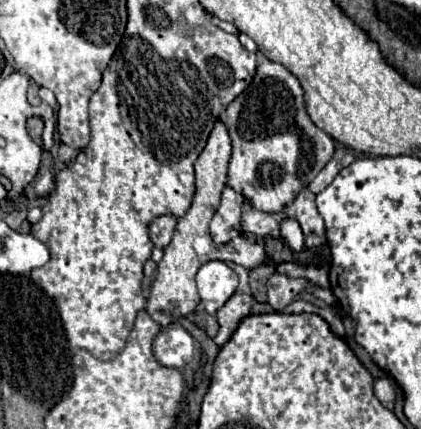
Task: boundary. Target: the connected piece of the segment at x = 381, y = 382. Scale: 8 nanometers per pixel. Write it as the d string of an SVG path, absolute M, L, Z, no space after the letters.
M387 377L379 378L374 381L374 394L383 407L393 411L396 399L396 391L391 381Z

